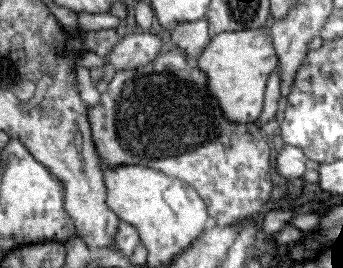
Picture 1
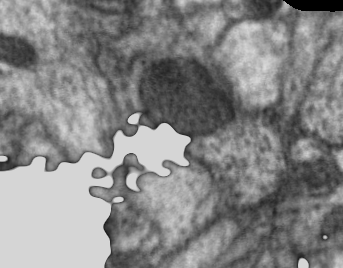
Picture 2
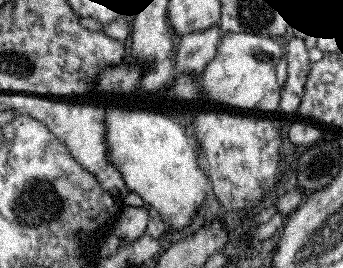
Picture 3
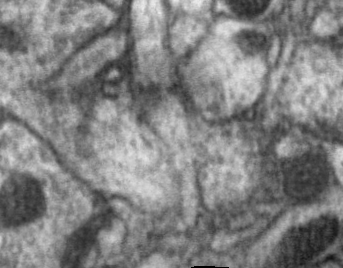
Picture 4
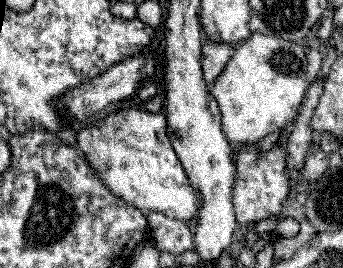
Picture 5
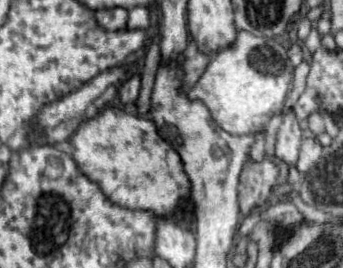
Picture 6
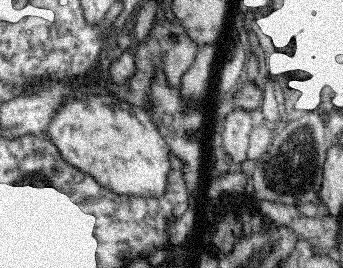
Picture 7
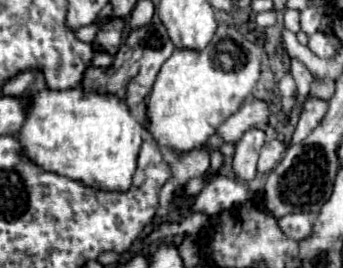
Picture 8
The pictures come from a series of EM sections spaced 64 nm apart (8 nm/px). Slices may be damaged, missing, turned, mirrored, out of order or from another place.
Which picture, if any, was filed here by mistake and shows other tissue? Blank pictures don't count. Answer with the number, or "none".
none

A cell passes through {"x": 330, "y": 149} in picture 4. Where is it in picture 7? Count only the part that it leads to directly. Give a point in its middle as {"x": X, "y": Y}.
{"x": 337, "y": 196}

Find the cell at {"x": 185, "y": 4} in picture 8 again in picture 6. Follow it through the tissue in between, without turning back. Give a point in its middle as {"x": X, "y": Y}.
{"x": 211, "y": 21}

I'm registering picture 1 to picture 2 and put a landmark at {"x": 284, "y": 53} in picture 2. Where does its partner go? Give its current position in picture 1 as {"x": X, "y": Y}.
{"x": 262, "y": 66}

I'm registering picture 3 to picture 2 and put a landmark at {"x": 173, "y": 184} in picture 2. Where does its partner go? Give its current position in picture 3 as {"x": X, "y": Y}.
{"x": 173, "y": 170}

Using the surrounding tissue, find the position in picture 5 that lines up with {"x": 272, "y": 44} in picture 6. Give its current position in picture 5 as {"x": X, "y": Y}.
{"x": 288, "y": 49}

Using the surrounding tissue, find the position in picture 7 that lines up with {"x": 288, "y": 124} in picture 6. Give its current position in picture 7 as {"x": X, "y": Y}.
{"x": 242, "y": 109}

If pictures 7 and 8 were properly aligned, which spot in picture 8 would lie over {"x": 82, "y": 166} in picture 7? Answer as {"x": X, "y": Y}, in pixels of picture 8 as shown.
{"x": 57, "y": 165}

